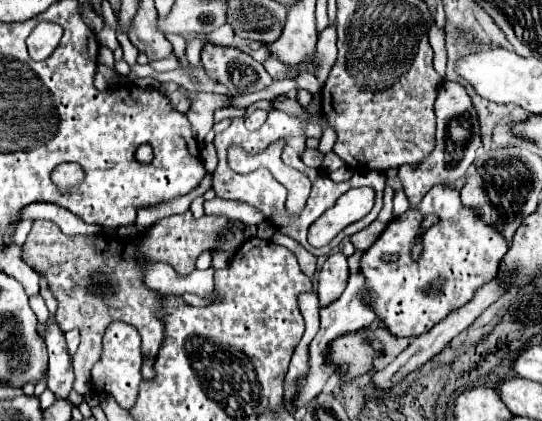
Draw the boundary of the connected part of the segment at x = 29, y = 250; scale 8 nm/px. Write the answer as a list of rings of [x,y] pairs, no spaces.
[[[181,213],[181,215],[171,215],[167,219],[161,219],[153,223],[141,237],[119,237],[119,235],[77,235],[69,237],[61,233],[61,229],[48,220],[35,220],[25,245],[21,247],[21,257],[23,261],[41,273],[47,279],[47,285],[57,299],[57,325],[67,331],[67,329],[79,329],[81,331],[81,343],[77,353],[73,355],[73,369],[75,369],[75,391],[79,393],[91,393],[91,369],[101,357],[101,339],[111,321],[127,321],[129,325],[137,327],[141,333],[141,352],[156,357],[161,347],[161,341],[165,337],[165,323],[161,321],[161,301],[165,301],[167,295],[153,291],[141,281],[141,269],[151,263],[167,263],[171,265],[179,275],[187,275],[195,269],[195,259],[199,253],[207,249],[219,249],[235,254],[241,245],[246,241],[244,229],[241,226],[234,226],[229,223],[229,219],[223,216],[203,215],[199,221],[193,221],[193,213]]]

